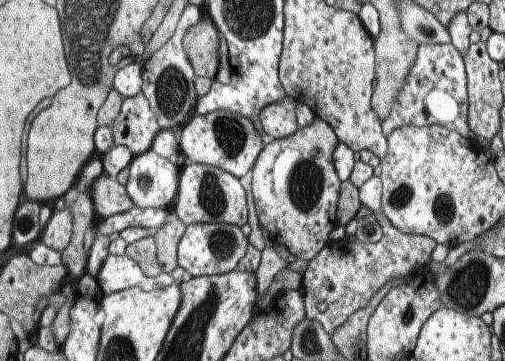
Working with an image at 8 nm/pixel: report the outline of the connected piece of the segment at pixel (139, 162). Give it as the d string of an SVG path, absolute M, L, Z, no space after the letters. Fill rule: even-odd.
M150 149L132 159L124 184L136 208L164 209L179 187L178 169Z

